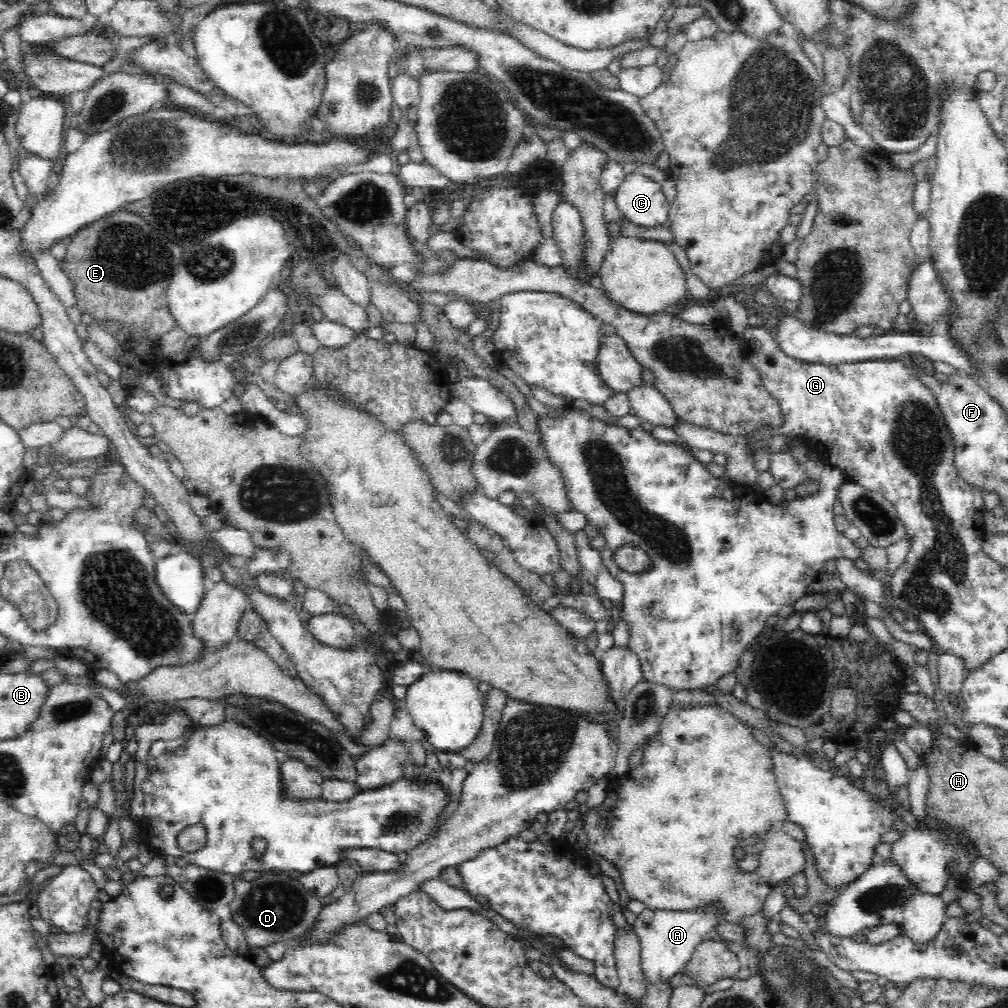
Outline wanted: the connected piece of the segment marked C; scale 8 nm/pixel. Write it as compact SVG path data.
M635 170L633 173L625 175L625 179L618 187L614 197L618 212L626 222L644 228L667 225L670 202L667 202L660 183L650 179L642 172Z

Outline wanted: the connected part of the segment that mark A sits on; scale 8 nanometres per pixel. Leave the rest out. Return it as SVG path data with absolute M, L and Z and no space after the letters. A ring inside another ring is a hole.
M720 901L681 911L649 909L646 907L632 925L640 940L641 967L646 982L668 981L677 972L683 971L698 944L707 940L710 931L715 929L720 921L720 916L724 916L724 909L722 909Z

